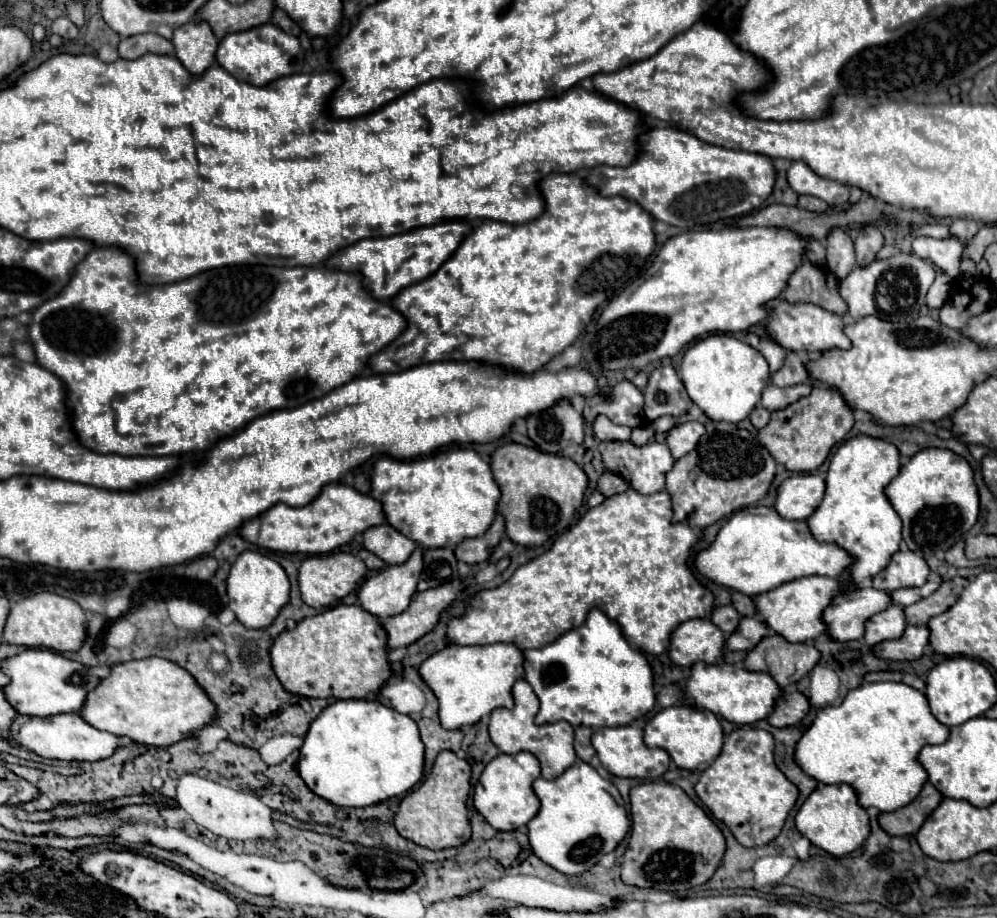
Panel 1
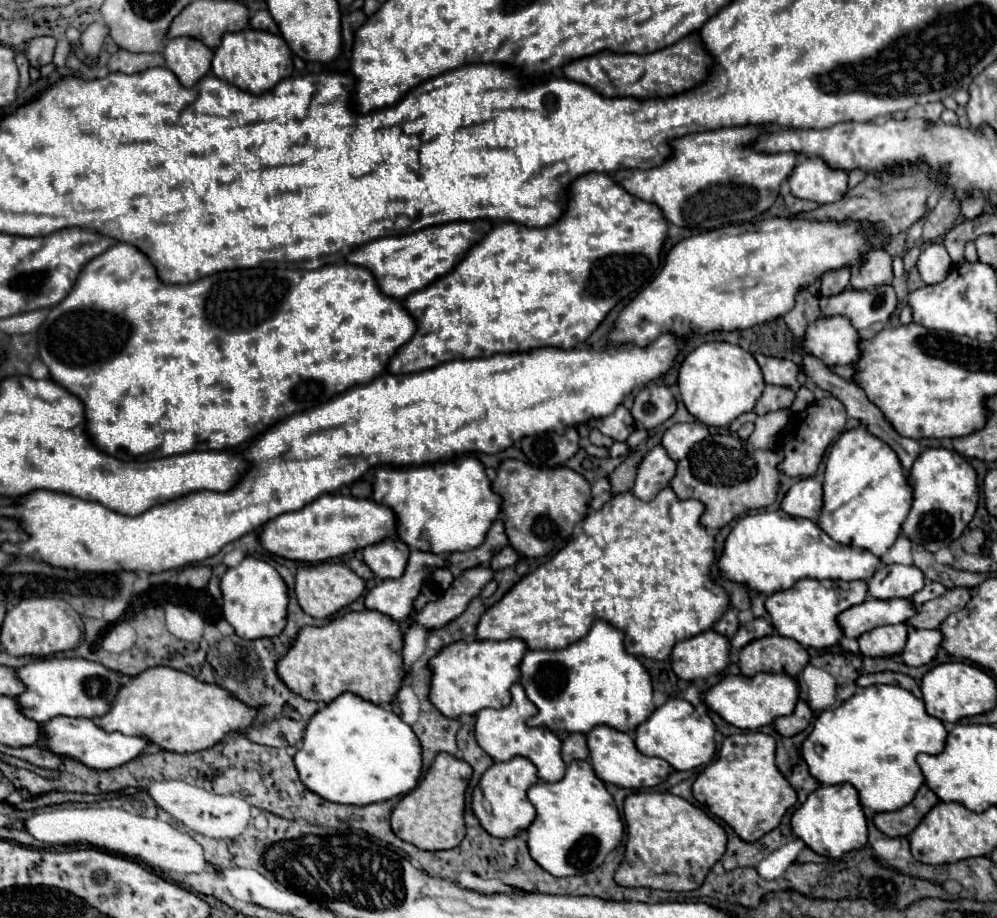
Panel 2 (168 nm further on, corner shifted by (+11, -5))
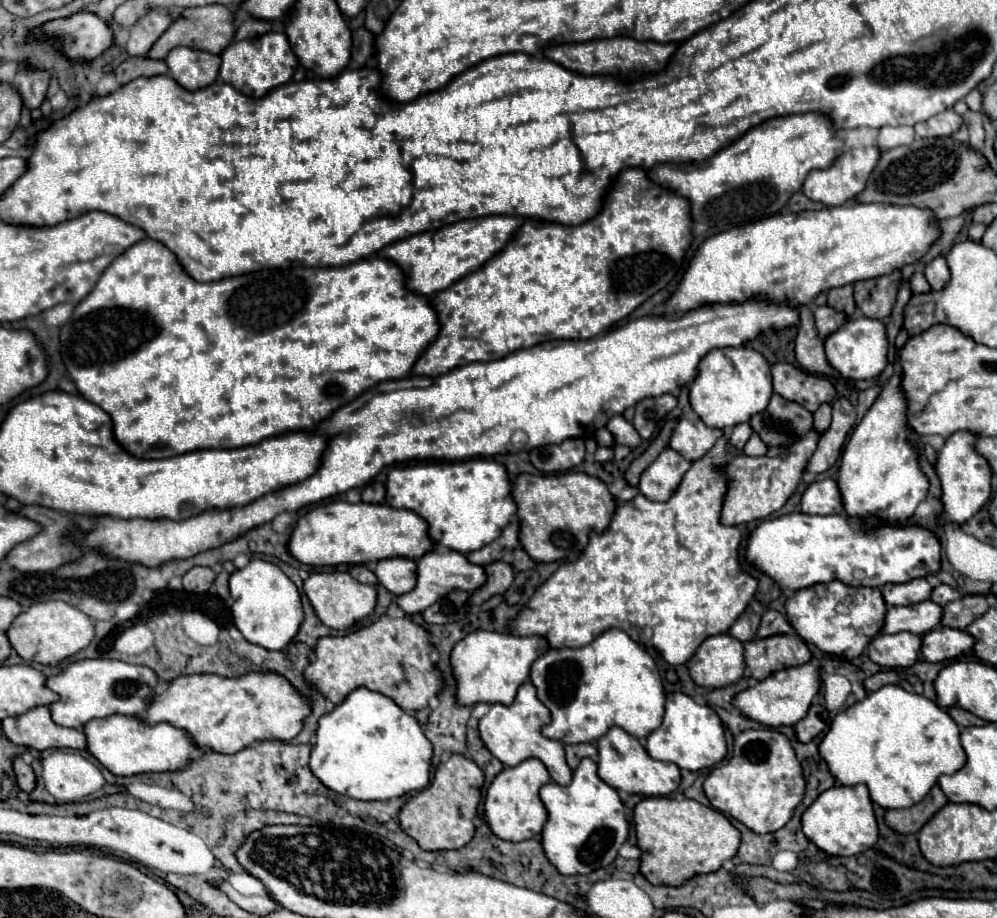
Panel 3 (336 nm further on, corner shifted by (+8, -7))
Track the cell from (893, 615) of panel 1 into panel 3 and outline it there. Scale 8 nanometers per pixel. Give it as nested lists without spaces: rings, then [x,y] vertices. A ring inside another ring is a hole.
[[[881,633],[867,647],[871,661],[881,667],[911,667],[921,655],[921,637],[913,633]]]

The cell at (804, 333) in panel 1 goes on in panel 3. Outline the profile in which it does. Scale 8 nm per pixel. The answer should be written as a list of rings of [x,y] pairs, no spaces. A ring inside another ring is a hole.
[[[857,317],[853,321],[847,321],[839,327],[837,333],[825,339],[825,353],[829,363],[845,379],[853,379],[853,381],[857,379],[873,381],[875,377],[879,377],[887,367],[887,349],[889,349],[887,325],[871,317]]]

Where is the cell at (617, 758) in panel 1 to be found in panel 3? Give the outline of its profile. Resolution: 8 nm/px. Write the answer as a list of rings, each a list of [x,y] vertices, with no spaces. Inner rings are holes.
[[[611,727],[599,741],[599,777],[625,793],[633,795],[647,795],[647,797],[657,797],[657,795],[669,795],[673,793],[679,783],[681,783],[681,771],[675,763],[665,763],[665,761],[655,761],[647,755],[645,747],[627,731],[621,727]]]

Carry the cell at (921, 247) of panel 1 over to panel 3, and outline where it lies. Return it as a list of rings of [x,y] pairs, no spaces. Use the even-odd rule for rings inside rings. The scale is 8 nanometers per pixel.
[[[937,257],[933,259],[927,269],[925,269],[925,277],[929,281],[929,285],[933,287],[933,291],[939,291],[947,285],[949,281],[949,269],[947,269],[947,261],[945,257]]]

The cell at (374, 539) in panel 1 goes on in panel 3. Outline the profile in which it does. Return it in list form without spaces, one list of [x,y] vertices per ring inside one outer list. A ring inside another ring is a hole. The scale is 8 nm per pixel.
[[[405,557],[383,559],[377,563],[375,575],[379,583],[393,595],[403,595],[415,589],[415,561]]]

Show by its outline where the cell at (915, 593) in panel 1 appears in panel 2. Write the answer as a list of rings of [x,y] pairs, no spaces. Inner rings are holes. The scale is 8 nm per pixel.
[[[926,583],[924,585],[924,589],[920,589],[918,593],[914,593],[912,597],[910,597],[910,601],[914,603],[914,605],[922,605],[924,601],[930,601],[930,599],[936,599],[936,597],[940,597],[942,593],[946,591],[946,587],[942,585],[942,583]]]

